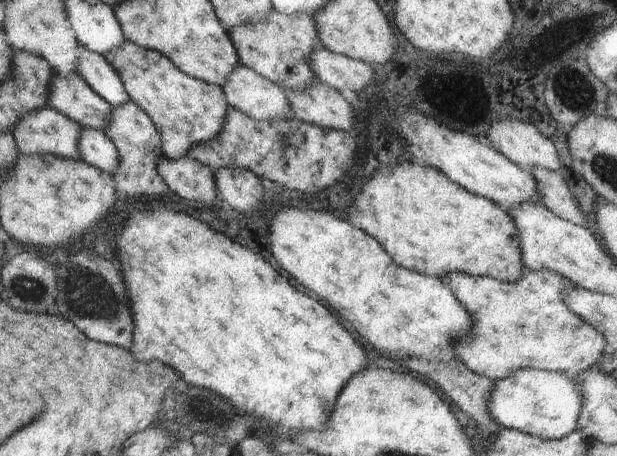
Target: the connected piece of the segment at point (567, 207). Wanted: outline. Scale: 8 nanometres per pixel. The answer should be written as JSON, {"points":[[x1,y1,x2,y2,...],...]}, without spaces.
{"points":[[539,166,519,167,527,170,533,177,538,201,551,210,553,215,584,228,589,226,559,172,552,172]]}

